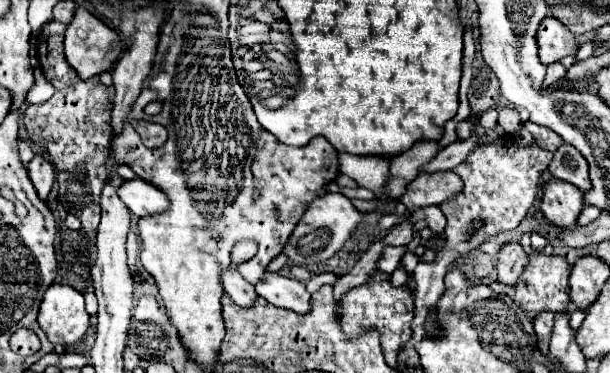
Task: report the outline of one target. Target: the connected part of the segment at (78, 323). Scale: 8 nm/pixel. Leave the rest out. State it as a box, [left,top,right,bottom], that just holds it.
[38,284,90,346]

